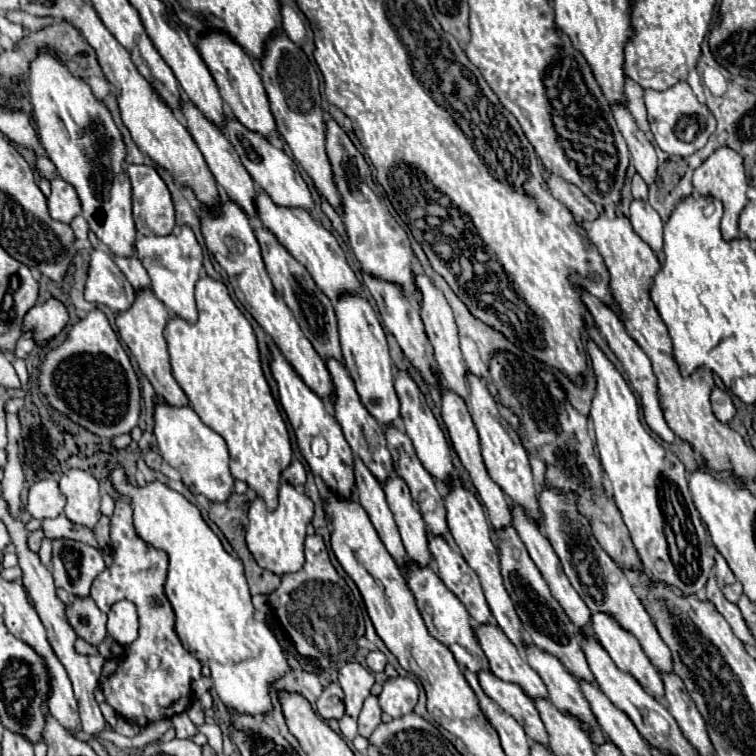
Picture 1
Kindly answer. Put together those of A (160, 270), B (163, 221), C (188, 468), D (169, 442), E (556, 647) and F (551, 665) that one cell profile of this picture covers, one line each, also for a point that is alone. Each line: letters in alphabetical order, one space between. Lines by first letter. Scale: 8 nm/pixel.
A
B
C D
E
F

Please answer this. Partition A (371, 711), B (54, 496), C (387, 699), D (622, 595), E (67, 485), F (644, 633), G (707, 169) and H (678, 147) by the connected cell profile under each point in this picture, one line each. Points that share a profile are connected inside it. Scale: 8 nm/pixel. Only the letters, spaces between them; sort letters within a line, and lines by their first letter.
A
B
C
D F
E
G
H

